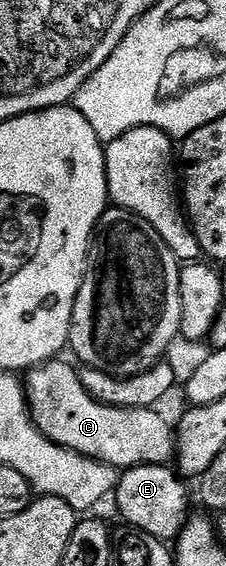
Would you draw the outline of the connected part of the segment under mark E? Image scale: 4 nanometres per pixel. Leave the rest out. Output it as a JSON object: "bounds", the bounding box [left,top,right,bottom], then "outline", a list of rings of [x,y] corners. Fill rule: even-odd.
{"bounds":[112,464,191,543],"outline":[[[169,464],[133,465],[119,476],[112,494],[118,500],[118,513],[132,529],[139,529],[156,539],[170,543],[178,537],[191,516],[187,482]]]}

